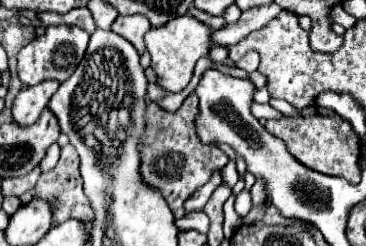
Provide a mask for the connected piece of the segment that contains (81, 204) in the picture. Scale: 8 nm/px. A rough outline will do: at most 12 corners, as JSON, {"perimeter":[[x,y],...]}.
{"perimeter":[[61,147],[59,163],[21,197],[59,201],[57,223],[93,219],[81,191],[79,155]]}

